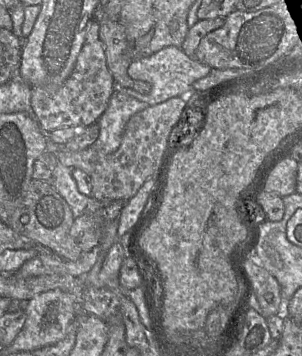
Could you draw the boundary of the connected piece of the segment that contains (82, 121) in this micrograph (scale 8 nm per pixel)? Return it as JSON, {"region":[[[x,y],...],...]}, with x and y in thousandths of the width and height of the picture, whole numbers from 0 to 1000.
{"region":[[[305,51],[285,73],[278,126],[245,194],[192,247],[103,247],[106,326],[146,374],[248,354],[295,354],[325,340],[354,306],[384,236],[358,194],[344,129],[328,107],[331,62]]]}

